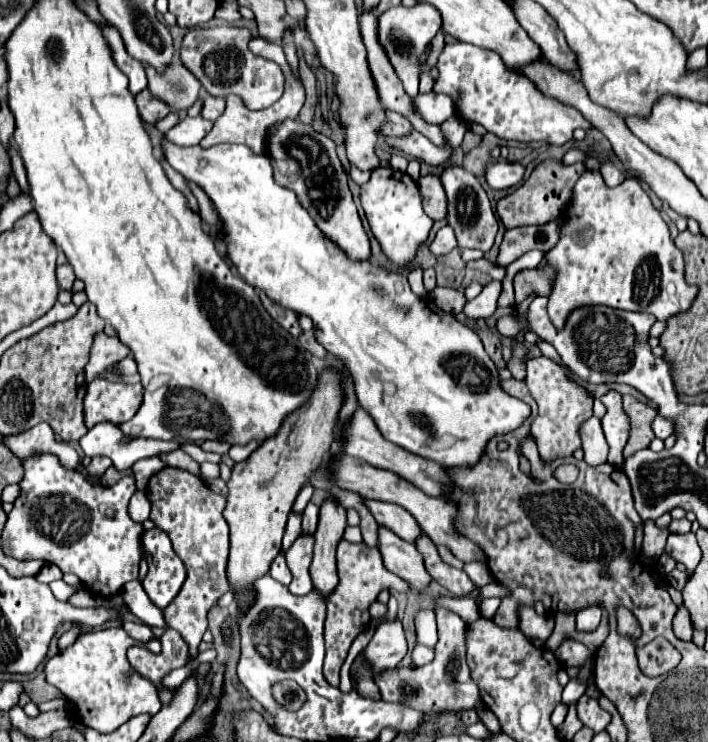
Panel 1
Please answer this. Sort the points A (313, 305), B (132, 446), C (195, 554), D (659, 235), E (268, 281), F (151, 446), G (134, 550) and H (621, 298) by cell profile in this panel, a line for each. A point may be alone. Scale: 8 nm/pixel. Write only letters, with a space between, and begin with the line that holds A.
A E
B F
C
D H
G

